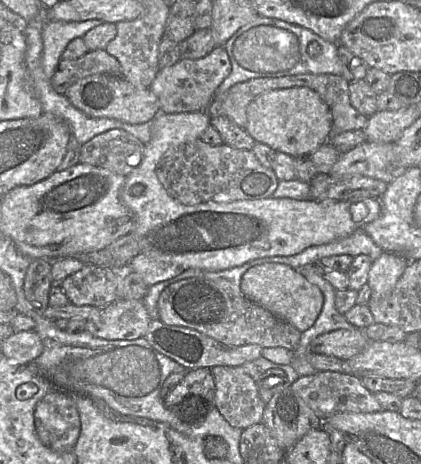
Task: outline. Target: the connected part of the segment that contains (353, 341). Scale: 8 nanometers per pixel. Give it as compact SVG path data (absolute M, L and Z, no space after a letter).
M359 328L352 331L338 329L316 337L310 343L310 349L314 354L348 360L361 352L369 343L365 330Z

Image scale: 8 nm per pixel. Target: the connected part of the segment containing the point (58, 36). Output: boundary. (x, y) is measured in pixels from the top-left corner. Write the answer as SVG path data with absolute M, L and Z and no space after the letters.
M98 19L82 22L46 21L43 26L42 66L45 75L51 79L62 53L73 39L83 37L90 29L104 23Z

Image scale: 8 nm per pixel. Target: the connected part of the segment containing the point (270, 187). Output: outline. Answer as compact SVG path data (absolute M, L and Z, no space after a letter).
M201 138L169 148L156 166L156 175L168 194L185 205L209 201L227 203L237 200L257 200L272 197L279 179L272 168L264 167L252 150L233 148L225 143L213 146Z

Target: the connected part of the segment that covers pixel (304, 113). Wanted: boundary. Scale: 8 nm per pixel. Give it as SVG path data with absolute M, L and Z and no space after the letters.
M308 87L266 91L247 107L246 131L256 142L294 158L309 155L331 137L332 113L319 94Z

